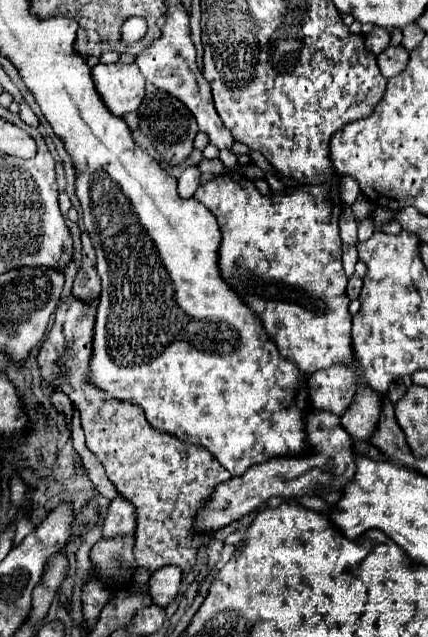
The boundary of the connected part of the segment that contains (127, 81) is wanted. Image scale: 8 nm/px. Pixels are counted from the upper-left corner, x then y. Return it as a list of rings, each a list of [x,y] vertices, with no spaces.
[[[97,64],[93,82],[101,100],[115,116],[135,112],[145,98],[145,78],[135,64]]]

